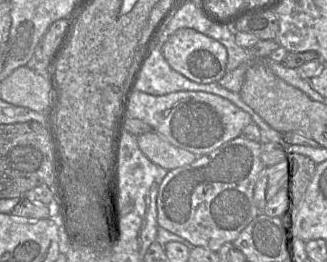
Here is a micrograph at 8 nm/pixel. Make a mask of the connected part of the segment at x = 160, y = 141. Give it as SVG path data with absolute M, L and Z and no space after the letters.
M156 132L143 133L137 139L142 153L167 171L188 165L198 157L192 152L172 145Z

